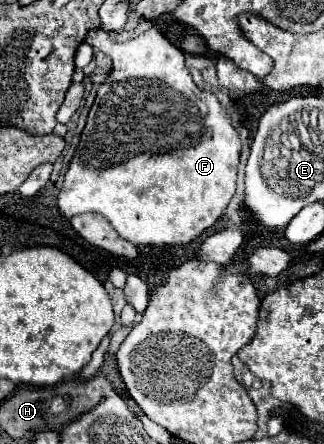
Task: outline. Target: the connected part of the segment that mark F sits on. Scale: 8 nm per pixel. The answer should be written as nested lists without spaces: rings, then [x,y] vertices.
[[[151,26],[149,30],[145,30],[135,40],[129,40],[129,42],[123,42],[123,44],[113,42],[109,38],[109,34],[103,32],[103,30],[89,30],[85,40],[93,48],[99,48],[99,50],[103,50],[105,54],[109,54],[113,58],[113,70],[111,70],[109,80],[105,84],[101,84],[101,88],[97,90],[97,98],[95,98],[95,102],[91,106],[91,112],[87,116],[87,124],[85,124],[85,130],[81,134],[81,142],[79,142],[79,146],[75,150],[75,156],[73,156],[73,160],[69,164],[69,170],[65,172],[63,188],[59,190],[59,196],[57,196],[59,210],[67,218],[73,218],[73,216],[79,216],[79,214],[85,214],[85,212],[101,214],[117,230],[119,236],[123,236],[125,240],[133,242],[135,246],[165,246],[165,244],[189,244],[189,242],[193,242],[209,226],[215,224],[215,220],[223,214],[225,206],[229,204],[231,196],[235,194],[237,164],[239,164],[239,154],[241,154],[241,142],[239,142],[237,130],[231,126],[231,120],[227,118],[227,114],[225,114],[223,106],[219,104],[219,100],[215,98],[215,94],[199,90],[193,84],[191,74],[189,74],[189,70],[185,66],[183,52],[177,46],[173,46],[159,32],[159,28]]]

